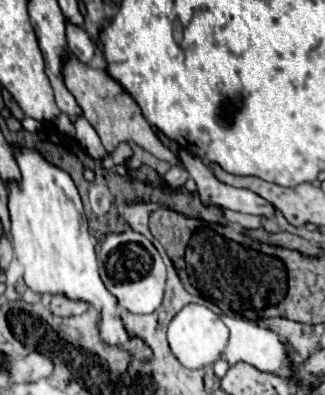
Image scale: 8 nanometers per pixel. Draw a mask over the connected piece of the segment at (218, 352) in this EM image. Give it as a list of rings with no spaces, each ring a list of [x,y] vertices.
[[[188,304],[172,318],[168,326],[168,342],[170,342],[172,354],[180,360],[182,366],[204,368],[214,364],[222,356],[228,342],[228,328],[222,322],[222,318],[214,314],[210,308],[200,304]]]

